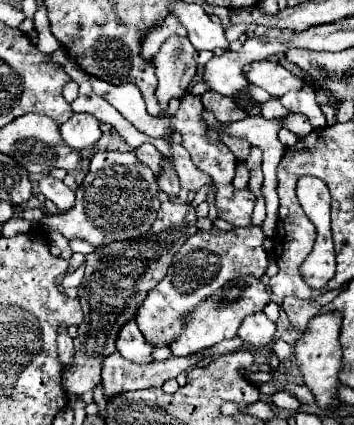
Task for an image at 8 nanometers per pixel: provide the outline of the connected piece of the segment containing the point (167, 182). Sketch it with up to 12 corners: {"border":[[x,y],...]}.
{"border":[[162,157],[158,187],[170,197],[180,191],[180,181],[170,157]]}

